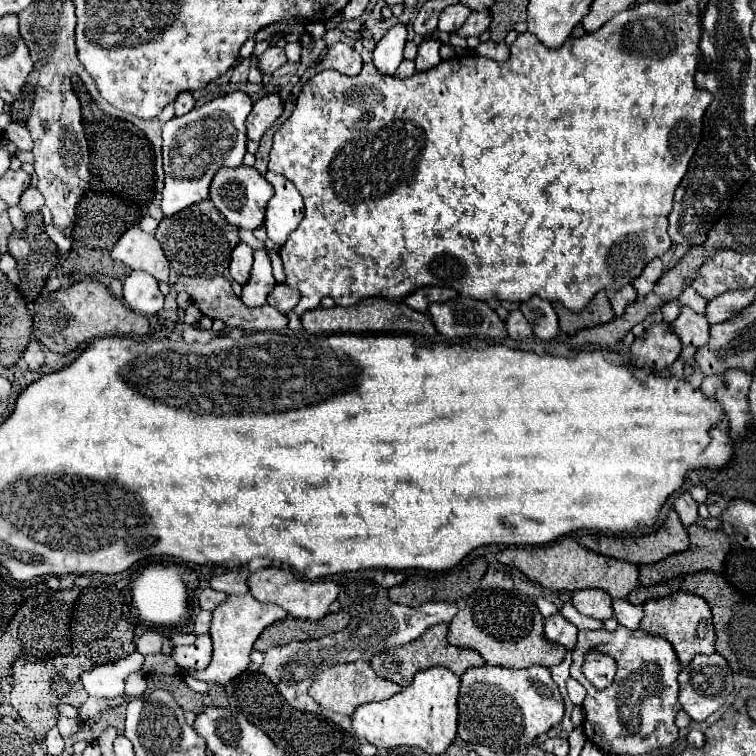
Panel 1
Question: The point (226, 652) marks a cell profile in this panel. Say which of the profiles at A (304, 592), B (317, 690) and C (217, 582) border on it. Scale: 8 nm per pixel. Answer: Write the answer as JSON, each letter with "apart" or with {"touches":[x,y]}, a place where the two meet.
{"A":{"touches":[269,602]},"B":"apart","C":{"touches":[237,594]}}

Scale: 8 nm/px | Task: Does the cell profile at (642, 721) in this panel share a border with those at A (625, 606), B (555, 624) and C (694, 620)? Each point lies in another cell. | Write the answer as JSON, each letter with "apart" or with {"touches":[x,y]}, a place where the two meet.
{"A":{"touches":[627,628]},"B":{"touches":[576,642]},"C":{"touches":[664,639]}}

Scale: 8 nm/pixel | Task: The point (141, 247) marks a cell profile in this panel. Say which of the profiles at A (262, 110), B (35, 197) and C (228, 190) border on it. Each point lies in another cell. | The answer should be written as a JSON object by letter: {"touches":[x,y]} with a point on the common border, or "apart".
{"A":"apart","B":"apart","C":"apart"}

